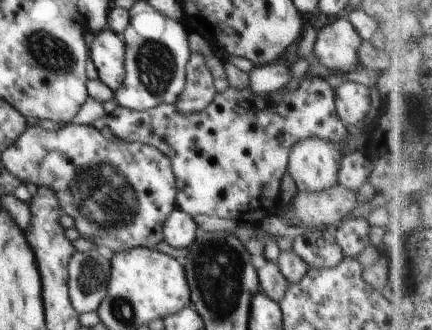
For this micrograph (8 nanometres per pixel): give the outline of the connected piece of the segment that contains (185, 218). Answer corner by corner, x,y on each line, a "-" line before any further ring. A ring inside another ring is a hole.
175,208
164,223
164,241
169,247
176,249
188,247
196,238
197,228
198,224
193,216

